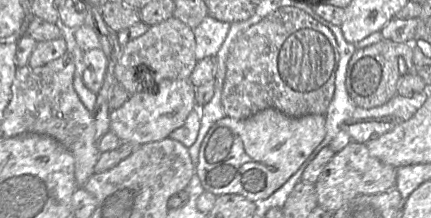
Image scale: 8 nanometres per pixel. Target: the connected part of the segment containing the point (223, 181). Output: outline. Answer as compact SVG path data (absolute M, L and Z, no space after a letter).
M266 108L246 119L224 117L206 133L196 174L205 190L218 195L239 194L255 202L271 196L306 161L326 135L325 115L290 117Z

